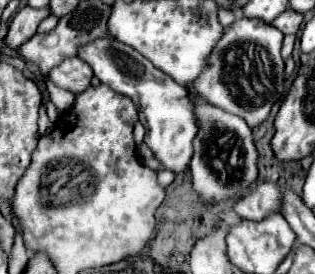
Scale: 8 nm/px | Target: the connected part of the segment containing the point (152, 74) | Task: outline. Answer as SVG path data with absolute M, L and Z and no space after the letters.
M104 36L90 44L84 44L82 52L78 52L78 58L90 64L94 76L102 84L114 88L120 94L126 94L128 98L132 98L138 111L142 110L142 116L146 118L144 144L152 150L162 168L172 170L174 174L184 172L192 158L192 140L198 132L186 90L180 84L176 84L170 76L154 68L150 60L146 60L132 46L116 40L114 36Z

